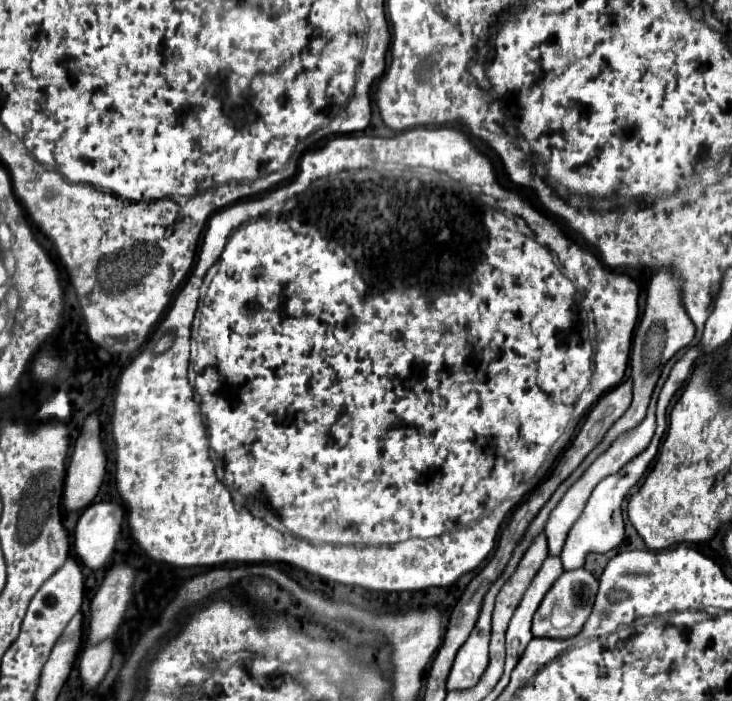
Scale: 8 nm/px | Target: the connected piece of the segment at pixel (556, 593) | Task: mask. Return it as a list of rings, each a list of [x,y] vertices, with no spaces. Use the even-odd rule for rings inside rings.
[[[585,568],[563,572],[561,578],[555,582],[555,586],[549,590],[549,594],[543,598],[539,610],[535,612],[533,636],[535,638],[573,638],[577,636],[593,610],[597,586],[599,586],[597,578],[591,572],[587,572]]]

